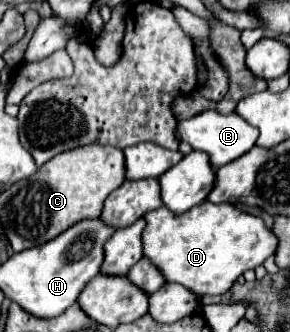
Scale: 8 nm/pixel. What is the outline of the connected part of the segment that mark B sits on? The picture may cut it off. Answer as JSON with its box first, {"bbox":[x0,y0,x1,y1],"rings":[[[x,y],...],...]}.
{"bbox":[178,109,258,169],"rings":[[[208,109],[208,111],[202,111],[202,113],[194,115],[192,119],[180,121],[178,135],[180,135],[180,139],[186,139],[194,149],[208,153],[212,167],[218,169],[218,167],[242,157],[244,153],[248,153],[256,145],[258,129],[252,127],[250,123],[246,123],[236,111],[232,111],[228,115],[222,115],[216,109]]]}

